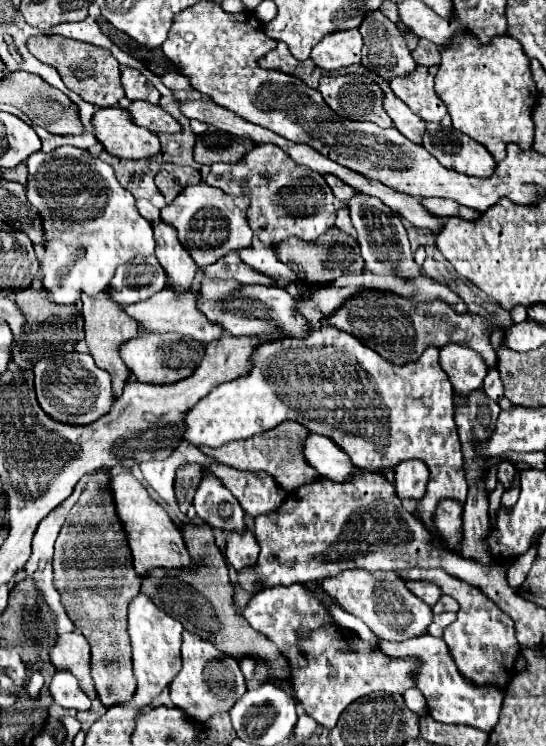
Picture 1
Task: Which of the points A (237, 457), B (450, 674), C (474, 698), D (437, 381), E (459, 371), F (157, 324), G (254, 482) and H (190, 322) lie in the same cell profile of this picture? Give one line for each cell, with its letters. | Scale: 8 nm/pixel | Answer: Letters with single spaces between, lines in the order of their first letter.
A
B C
D
E
F H
G

